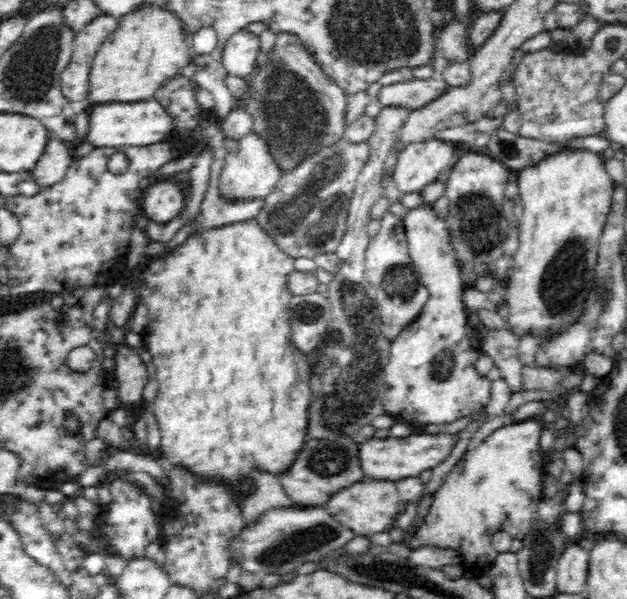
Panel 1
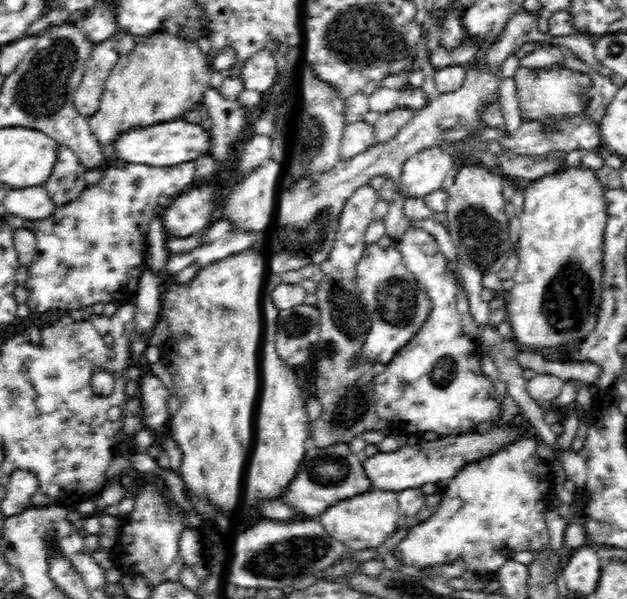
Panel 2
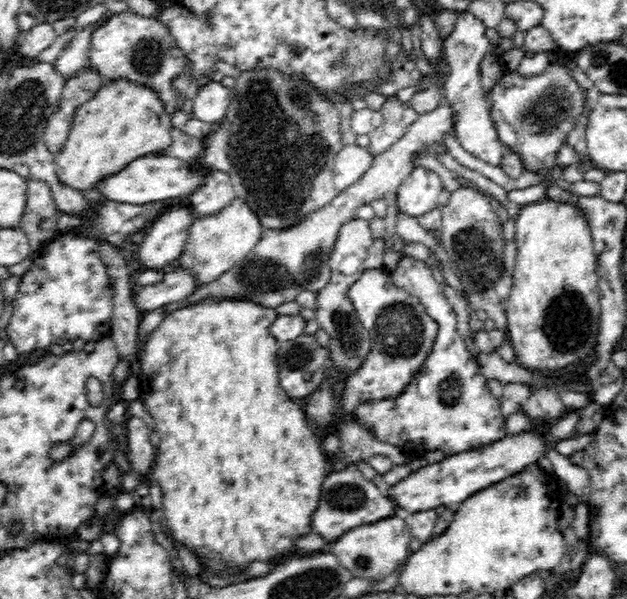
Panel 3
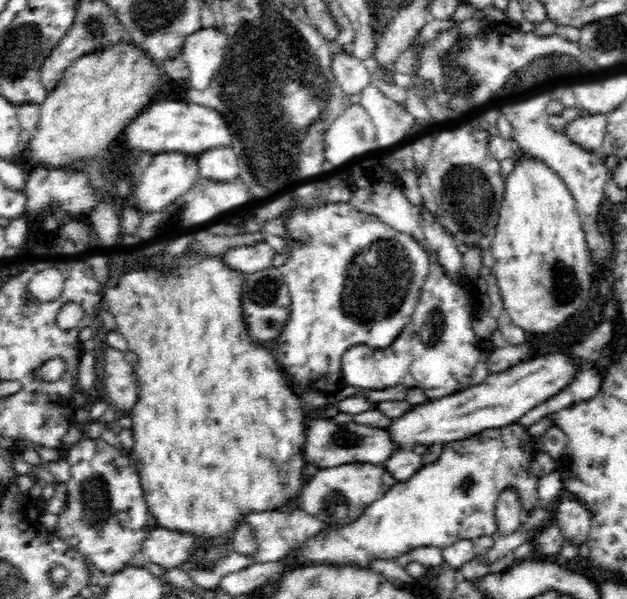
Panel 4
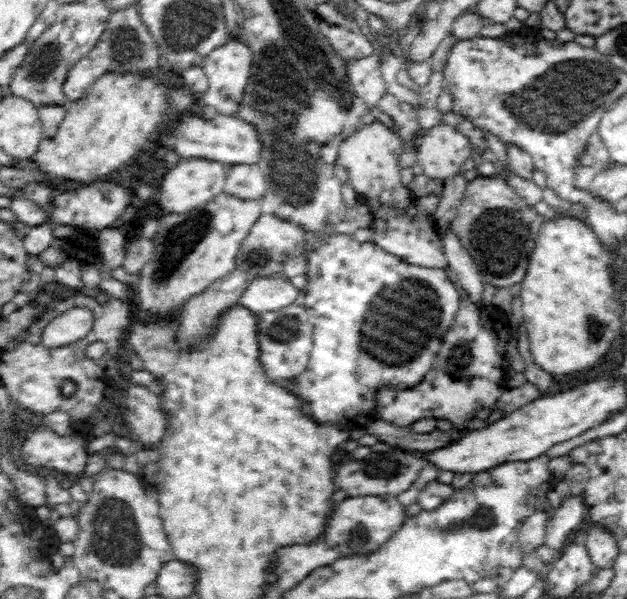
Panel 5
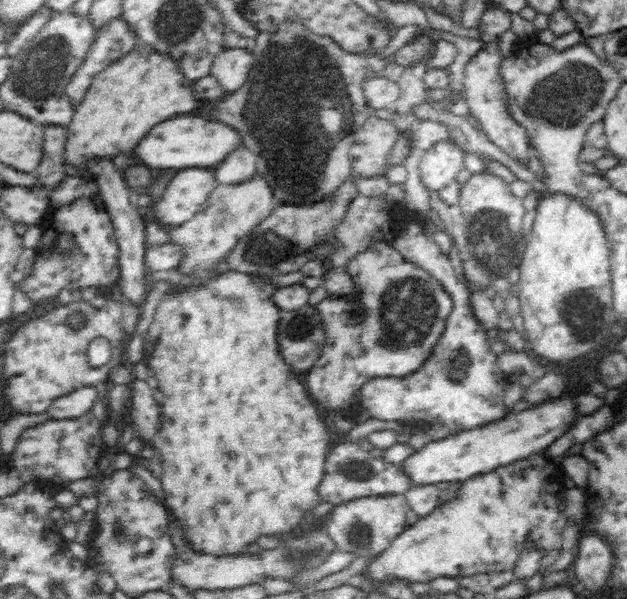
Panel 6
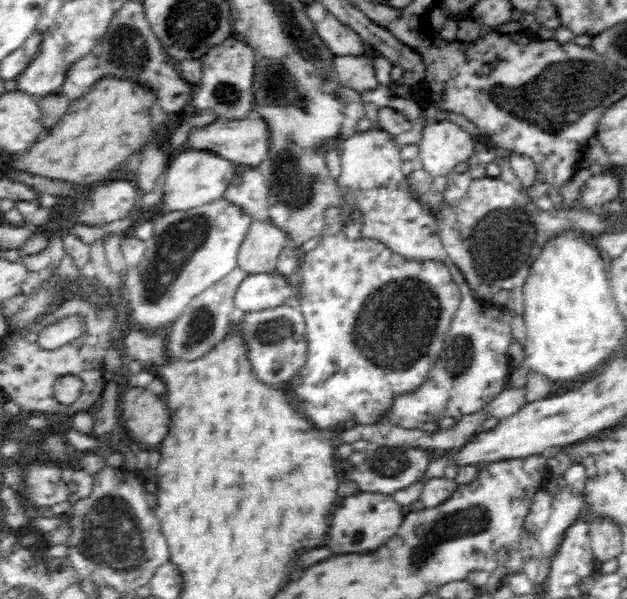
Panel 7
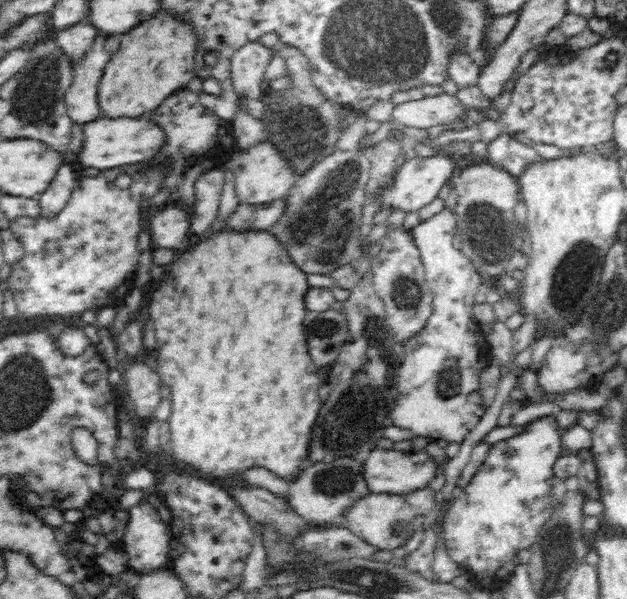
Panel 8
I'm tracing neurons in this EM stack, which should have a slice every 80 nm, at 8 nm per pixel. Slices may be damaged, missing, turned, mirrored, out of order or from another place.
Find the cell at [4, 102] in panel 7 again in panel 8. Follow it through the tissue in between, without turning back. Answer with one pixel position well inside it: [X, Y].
[24, 168]

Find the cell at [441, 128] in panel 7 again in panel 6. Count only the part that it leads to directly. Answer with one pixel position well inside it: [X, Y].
[440, 166]

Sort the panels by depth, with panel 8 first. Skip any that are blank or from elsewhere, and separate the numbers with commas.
8, 1, 2, 3, 6, 4, 5, 7

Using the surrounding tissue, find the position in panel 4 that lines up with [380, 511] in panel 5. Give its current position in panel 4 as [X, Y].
[357, 479]

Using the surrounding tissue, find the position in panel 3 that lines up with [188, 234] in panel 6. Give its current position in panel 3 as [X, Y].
[174, 271]

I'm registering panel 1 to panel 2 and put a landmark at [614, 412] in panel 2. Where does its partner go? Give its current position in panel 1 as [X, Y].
[609, 403]

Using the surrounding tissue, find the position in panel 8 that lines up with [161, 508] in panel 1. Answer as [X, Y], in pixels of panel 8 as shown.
[174, 525]

